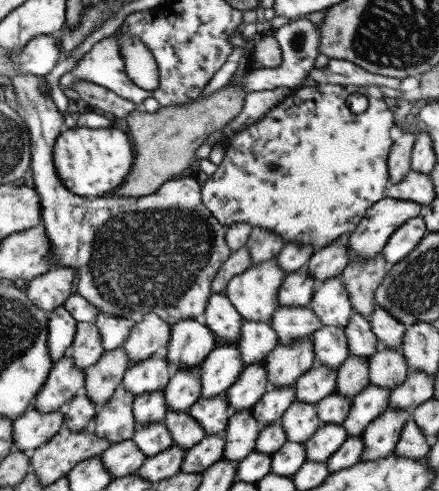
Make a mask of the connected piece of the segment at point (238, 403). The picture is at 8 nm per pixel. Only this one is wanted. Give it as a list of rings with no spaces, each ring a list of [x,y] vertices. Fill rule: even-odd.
[[[260,364],[244,365],[233,384],[223,393],[231,411],[247,410],[261,398],[269,387],[265,366]]]

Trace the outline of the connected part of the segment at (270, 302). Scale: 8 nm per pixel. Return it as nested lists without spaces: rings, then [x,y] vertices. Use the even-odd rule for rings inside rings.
[[[275,257],[250,264],[242,274],[231,278],[223,294],[243,321],[270,322],[279,304],[277,289],[285,275]]]

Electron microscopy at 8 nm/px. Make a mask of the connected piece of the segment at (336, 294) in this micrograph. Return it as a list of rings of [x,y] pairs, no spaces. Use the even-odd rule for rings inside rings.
[[[340,276],[315,285],[307,306],[325,326],[347,326],[352,308]]]

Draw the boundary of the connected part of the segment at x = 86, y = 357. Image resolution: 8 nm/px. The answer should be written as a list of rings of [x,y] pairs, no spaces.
[[[94,322],[77,323],[71,346],[65,353],[71,358],[75,368],[83,371],[89,368],[95,364],[103,351],[99,330]]]

